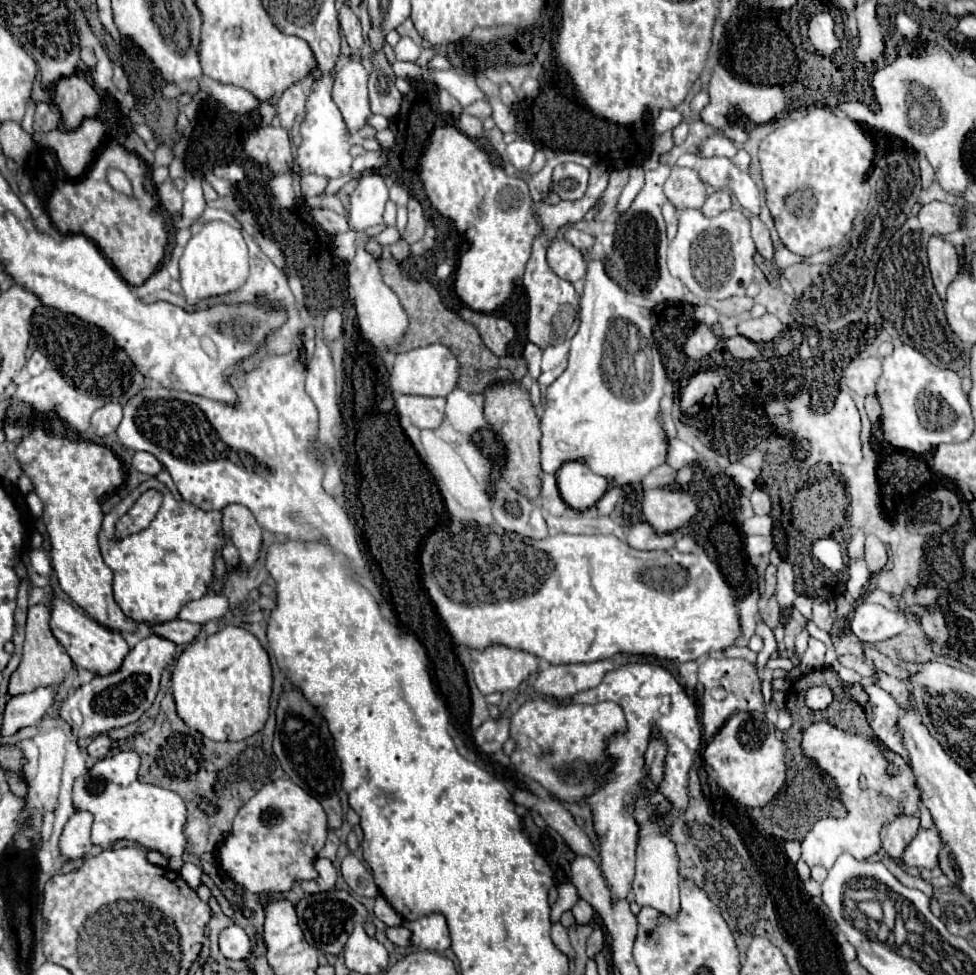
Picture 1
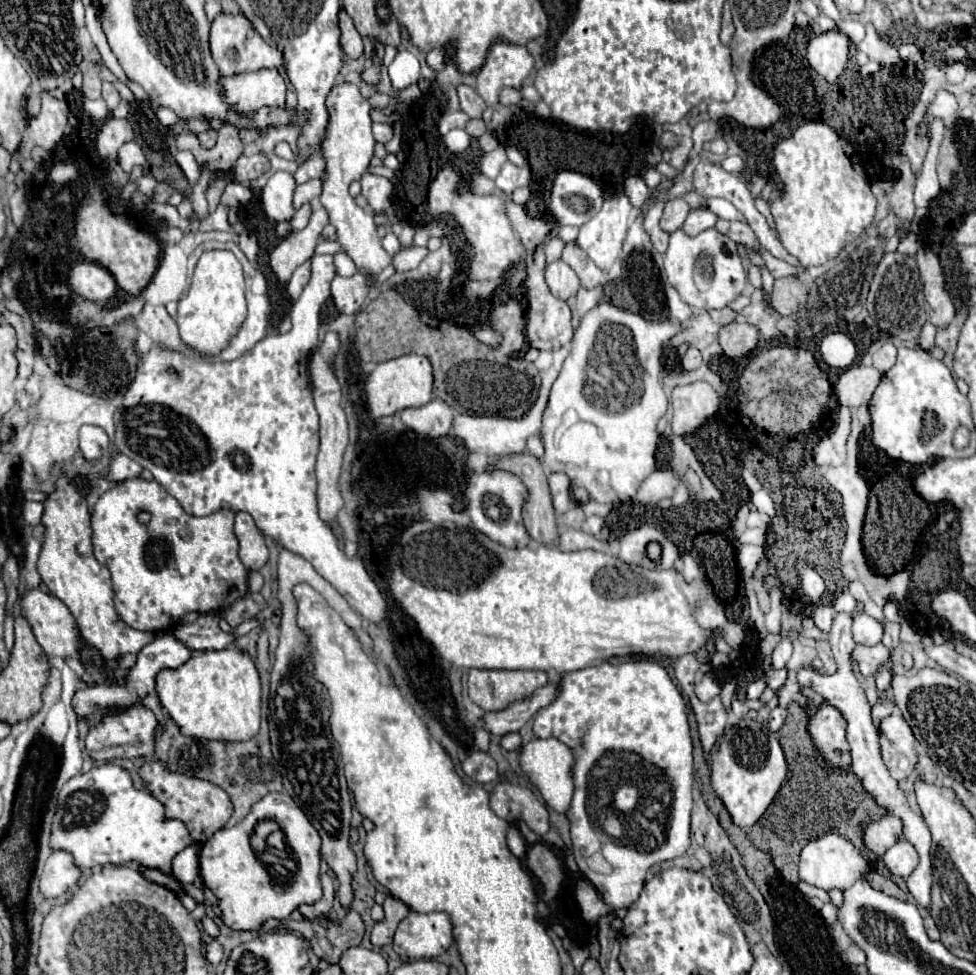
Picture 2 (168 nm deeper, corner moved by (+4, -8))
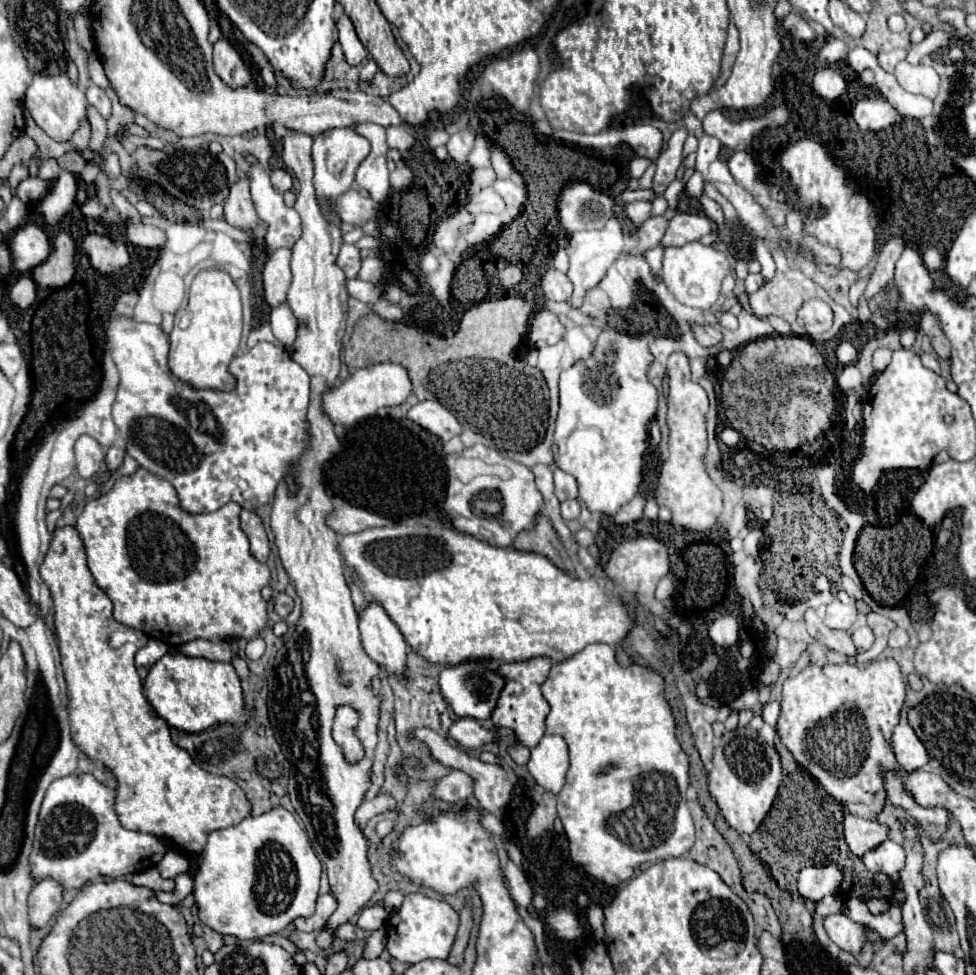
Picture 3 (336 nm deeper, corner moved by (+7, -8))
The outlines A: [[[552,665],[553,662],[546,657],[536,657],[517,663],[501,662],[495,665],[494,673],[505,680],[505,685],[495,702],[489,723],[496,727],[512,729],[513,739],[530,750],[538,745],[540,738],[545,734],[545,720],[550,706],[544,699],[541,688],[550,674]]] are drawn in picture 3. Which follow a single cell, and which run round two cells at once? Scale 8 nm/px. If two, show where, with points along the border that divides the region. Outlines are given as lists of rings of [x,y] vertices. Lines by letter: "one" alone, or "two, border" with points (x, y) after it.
A: one

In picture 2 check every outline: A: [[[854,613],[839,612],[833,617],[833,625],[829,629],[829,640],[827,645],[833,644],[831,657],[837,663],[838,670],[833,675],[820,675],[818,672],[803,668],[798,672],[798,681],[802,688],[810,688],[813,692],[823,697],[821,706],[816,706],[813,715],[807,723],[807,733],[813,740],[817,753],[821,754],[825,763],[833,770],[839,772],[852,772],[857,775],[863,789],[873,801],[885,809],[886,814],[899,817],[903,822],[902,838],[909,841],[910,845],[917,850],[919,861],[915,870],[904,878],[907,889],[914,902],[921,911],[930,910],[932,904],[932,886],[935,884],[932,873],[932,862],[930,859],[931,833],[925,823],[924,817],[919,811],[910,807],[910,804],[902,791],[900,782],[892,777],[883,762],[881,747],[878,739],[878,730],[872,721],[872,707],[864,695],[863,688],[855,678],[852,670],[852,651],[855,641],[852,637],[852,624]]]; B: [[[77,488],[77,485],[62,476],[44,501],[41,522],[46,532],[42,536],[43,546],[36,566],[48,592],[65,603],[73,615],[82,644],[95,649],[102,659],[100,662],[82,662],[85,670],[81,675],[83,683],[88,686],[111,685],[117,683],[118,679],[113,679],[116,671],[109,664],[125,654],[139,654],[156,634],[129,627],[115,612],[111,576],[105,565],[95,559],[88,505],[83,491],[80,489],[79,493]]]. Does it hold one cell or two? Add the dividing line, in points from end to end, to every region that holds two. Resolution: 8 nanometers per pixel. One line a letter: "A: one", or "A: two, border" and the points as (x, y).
A: two, border (823, 700), (832, 704), (841, 713), (845, 721), (845, 734), (851, 757), (851, 770)
B: one

